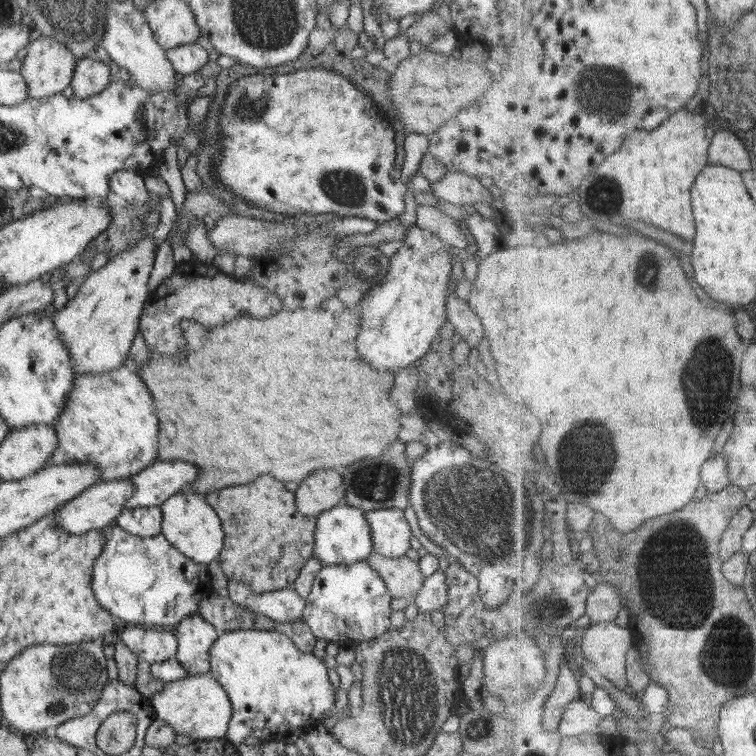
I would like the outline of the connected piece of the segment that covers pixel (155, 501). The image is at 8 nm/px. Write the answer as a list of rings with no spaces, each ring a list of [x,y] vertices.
[[[156,461],[151,466],[140,470],[131,480],[133,494],[124,504],[124,509],[138,509],[140,507],[161,507],[161,505],[174,494],[187,492],[189,485],[196,481],[196,466],[188,466],[186,462]]]

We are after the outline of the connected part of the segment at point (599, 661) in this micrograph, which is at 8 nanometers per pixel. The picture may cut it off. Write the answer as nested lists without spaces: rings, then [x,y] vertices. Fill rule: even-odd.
[[[602,621],[593,623],[583,639],[582,650],[600,673],[620,689],[630,689],[628,652],[637,644],[633,630],[614,621]]]

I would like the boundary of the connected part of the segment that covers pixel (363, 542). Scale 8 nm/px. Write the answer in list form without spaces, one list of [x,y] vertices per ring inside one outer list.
[[[342,502],[335,508],[322,512],[316,518],[313,556],[318,558],[323,566],[356,564],[356,562],[366,561],[373,553],[368,520],[362,510]]]

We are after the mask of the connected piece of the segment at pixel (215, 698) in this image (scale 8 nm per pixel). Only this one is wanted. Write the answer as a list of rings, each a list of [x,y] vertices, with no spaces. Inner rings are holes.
[[[210,671],[204,672],[204,674],[187,674],[182,680],[165,683],[163,688],[152,696],[150,704],[154,709],[155,716],[160,718],[160,720],[164,720],[170,728],[174,728],[176,735],[190,736],[194,742],[219,739],[226,736],[232,716],[230,698],[228,698],[228,694],[226,694],[222,685],[212,676]]]

